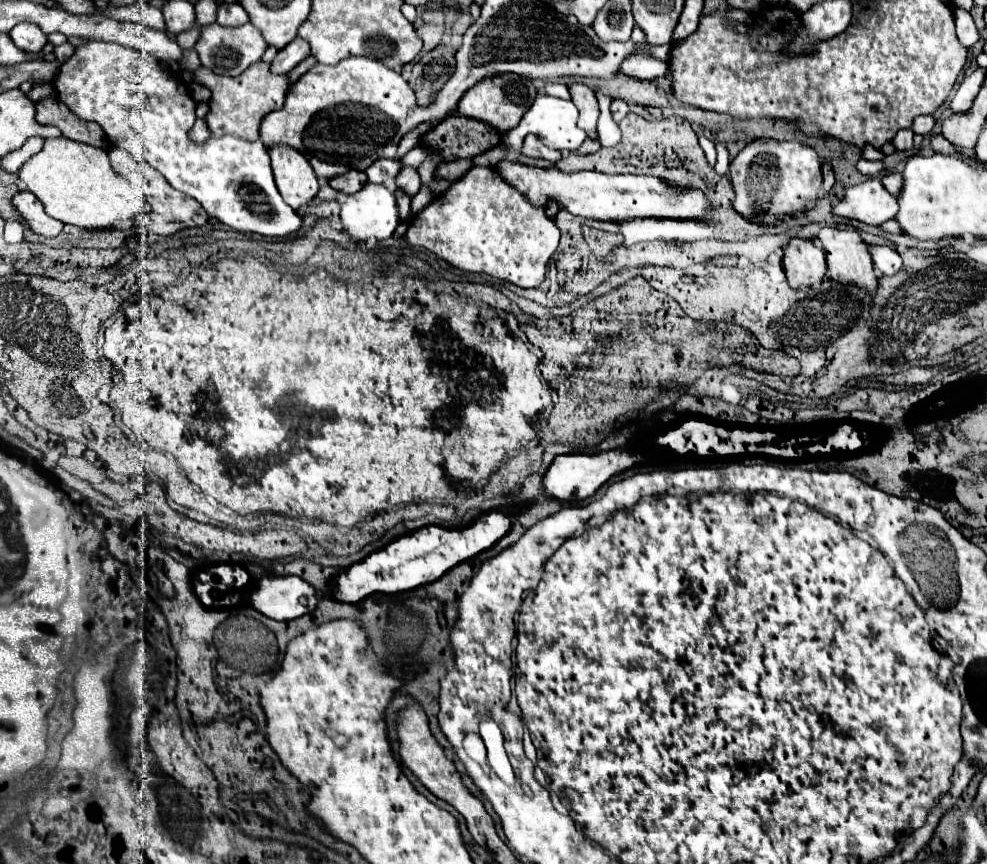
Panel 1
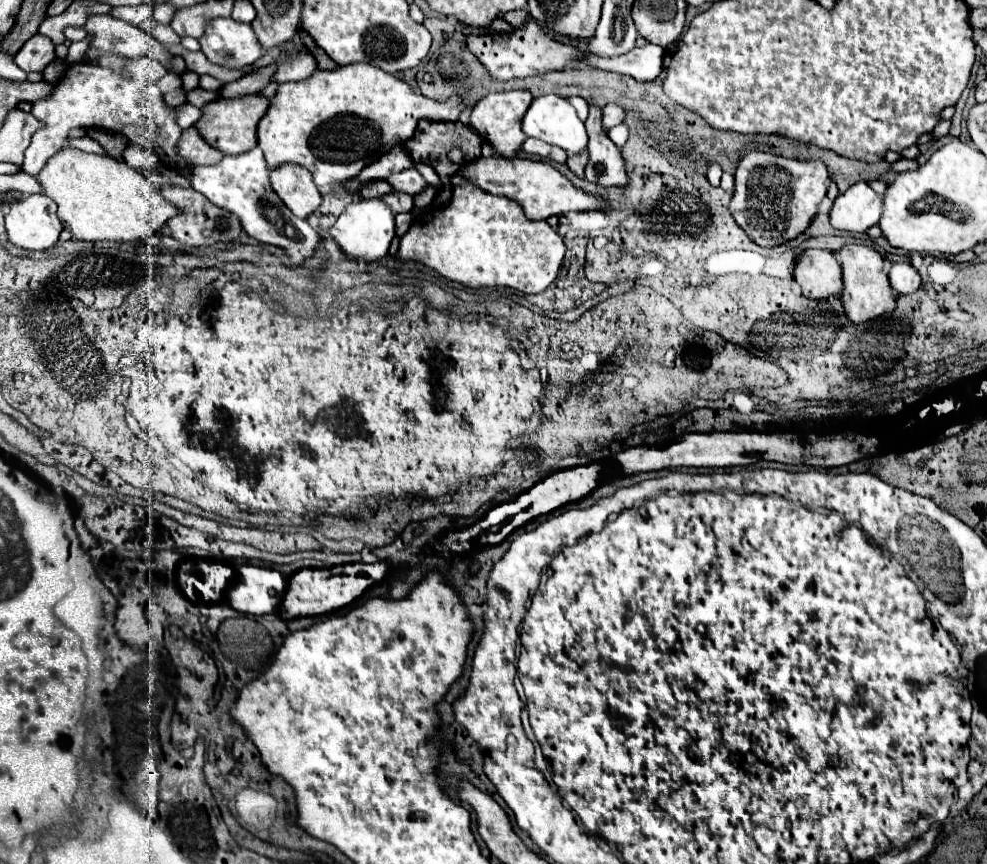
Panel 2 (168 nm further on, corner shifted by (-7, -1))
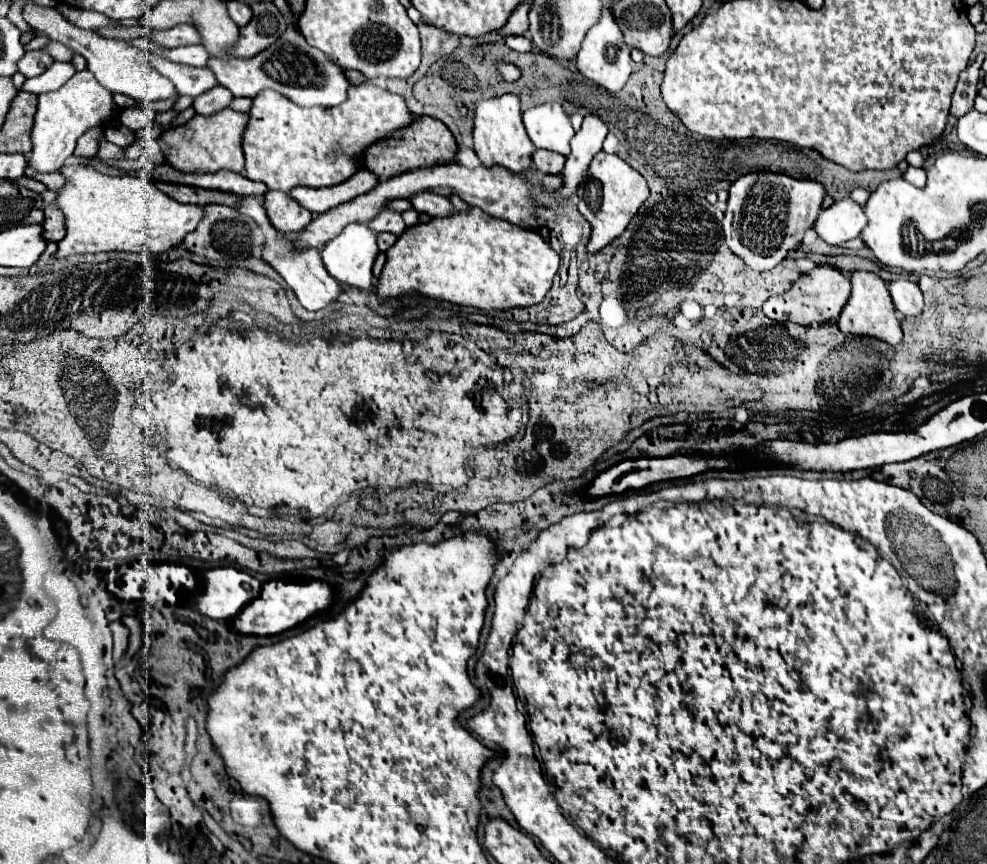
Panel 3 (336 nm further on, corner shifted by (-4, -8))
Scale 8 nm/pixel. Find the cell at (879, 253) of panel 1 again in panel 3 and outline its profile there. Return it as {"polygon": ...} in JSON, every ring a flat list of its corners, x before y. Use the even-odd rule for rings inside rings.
{"polygon":[[904,278,904,280,890,282,888,288,890,288,896,310,900,312,900,318,918,316,922,312,924,302,922,302,922,292,916,282,910,282]]}

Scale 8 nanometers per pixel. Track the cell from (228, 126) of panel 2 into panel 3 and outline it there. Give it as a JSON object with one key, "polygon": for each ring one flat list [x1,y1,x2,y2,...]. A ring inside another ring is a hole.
{"polygon":[[224,108,212,116,196,114,184,126,172,128,164,132,158,140,164,160,182,172,218,172,218,170,244,170,244,154,242,154,242,132,246,128,248,114,234,112]]}

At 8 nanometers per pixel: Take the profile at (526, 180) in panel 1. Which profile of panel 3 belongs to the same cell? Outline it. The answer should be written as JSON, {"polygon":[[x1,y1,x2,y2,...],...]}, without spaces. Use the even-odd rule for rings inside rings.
{"polygon":[[456,162,450,164,438,164,438,166,426,166,422,170,410,170,408,174,398,174,396,178,388,178,388,180,380,180,380,186,374,186,372,192,362,194,360,198,354,198,352,202,344,202,338,208,332,208,324,214,320,214,318,218,314,218,296,238,294,246,298,248,322,248,326,246,328,240,336,238,336,234,340,234,340,230,344,230,344,226,352,224,352,222,370,222,376,214,380,214,380,210,386,208,386,204,390,200,396,198,410,198,412,194,418,192,434,192,434,194,442,194,442,196,460,196,464,202,468,202,470,206,478,206,484,212,488,212,490,216,508,220,520,228,536,228,536,214,534,214,534,206,536,202,532,200,532,196,528,194,530,184,524,176,520,174,510,174,508,170,502,170,500,166,494,168,486,168,486,166,478,166,478,168,466,168,460,166]]}

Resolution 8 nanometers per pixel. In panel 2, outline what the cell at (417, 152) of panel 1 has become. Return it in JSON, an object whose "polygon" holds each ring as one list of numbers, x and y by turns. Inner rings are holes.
{"polygon":[[421,163,421,165,415,165,415,169,417,169,417,171,419,171,419,173,425,177,425,179,427,179,427,183,429,183,429,185,433,185,433,187,441,189,439,175,437,175,437,173,435,173,435,171,433,171,429,165,423,165,423,163]]}

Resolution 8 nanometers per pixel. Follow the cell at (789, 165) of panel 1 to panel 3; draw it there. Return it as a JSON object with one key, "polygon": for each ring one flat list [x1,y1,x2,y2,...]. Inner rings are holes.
{"polygon":[[752,172,740,176,730,186,728,210,722,222,726,244,752,270,764,272,774,268,788,252,800,246,804,232,814,226,824,194,820,182,796,180,778,172]]}

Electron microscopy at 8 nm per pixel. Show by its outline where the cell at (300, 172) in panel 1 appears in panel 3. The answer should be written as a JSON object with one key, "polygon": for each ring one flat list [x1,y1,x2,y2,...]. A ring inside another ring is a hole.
{"polygon":[[270,190,264,196,264,208,266,208,266,214,268,214,272,226,278,232,288,234,288,236,304,230,312,220,312,214,284,192]]}

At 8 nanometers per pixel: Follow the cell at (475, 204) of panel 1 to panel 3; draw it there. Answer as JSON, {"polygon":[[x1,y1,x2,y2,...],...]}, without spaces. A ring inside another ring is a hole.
{"polygon":[[470,208,468,212,458,212,448,218,434,218,428,224,406,228,396,244,386,250,386,264,374,288,380,302,416,292,424,298,442,300,456,306,480,308,486,312,528,308,544,300,558,272,558,264,558,254,550,248,548,242,540,238,538,232,524,230,506,220,498,220,480,208]]}

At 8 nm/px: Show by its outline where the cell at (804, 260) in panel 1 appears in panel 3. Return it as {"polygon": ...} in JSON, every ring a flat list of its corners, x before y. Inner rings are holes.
{"polygon":[[816,266,812,272,800,276,794,286,780,294,770,296,764,302,764,314,776,322,794,322,800,326,816,326,838,320,838,314,850,298,850,280,832,266]]}

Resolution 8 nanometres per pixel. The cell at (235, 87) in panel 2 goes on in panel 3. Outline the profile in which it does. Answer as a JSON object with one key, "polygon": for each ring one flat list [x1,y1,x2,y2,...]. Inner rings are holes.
{"polygon":[[216,86,216,88,212,88,212,90,208,90,208,92,200,94,200,96,196,96,192,108,196,110,196,114,210,116,210,114,214,114,214,112,226,108,226,106,230,104,232,98,234,98,234,96,230,94,228,88,224,88,224,86]]}

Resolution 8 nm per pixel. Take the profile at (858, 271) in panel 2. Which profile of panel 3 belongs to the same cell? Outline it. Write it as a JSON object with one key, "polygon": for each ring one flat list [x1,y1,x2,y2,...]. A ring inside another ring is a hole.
{"polygon":[[854,272,852,274,852,296,840,314,838,328,842,334,878,338,890,346,896,346,902,342,900,322,896,318,896,310,892,306,888,286,882,278,878,278,876,274,870,274,870,272]]}

